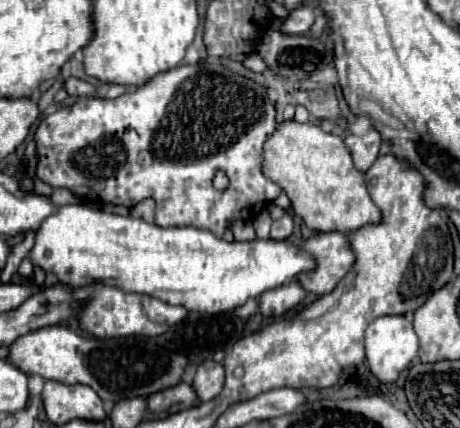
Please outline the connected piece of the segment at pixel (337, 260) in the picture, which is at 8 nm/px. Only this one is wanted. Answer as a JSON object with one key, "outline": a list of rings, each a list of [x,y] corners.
{"outline":[[[341,232],[317,234],[305,240],[303,248],[313,254],[317,268],[313,272],[301,274],[299,282],[307,292],[319,296],[329,294],[355,262],[355,252],[351,250],[349,238]]]}

